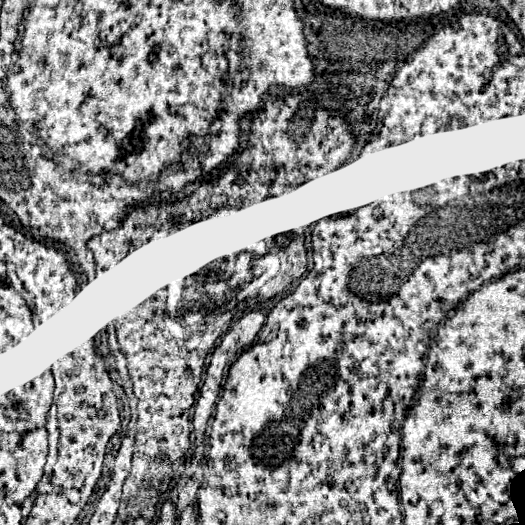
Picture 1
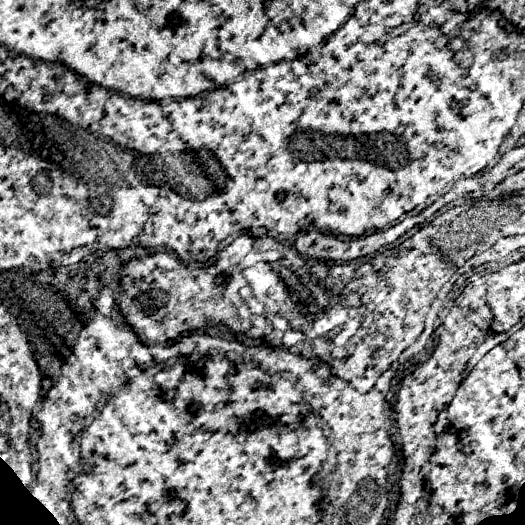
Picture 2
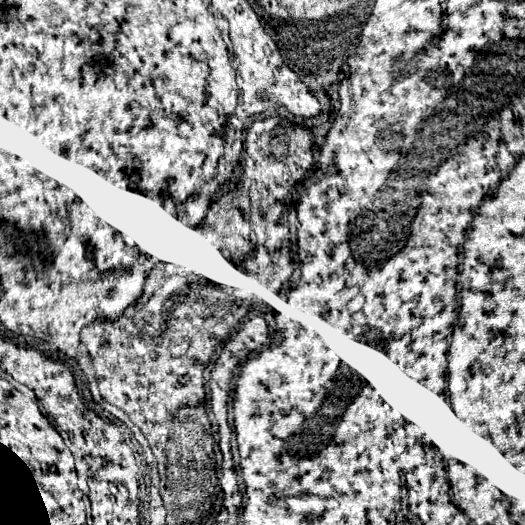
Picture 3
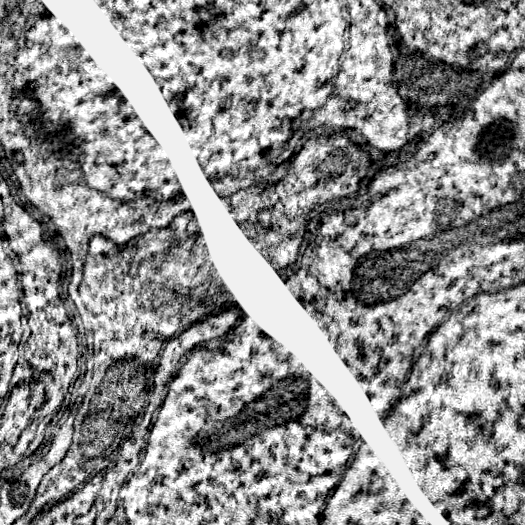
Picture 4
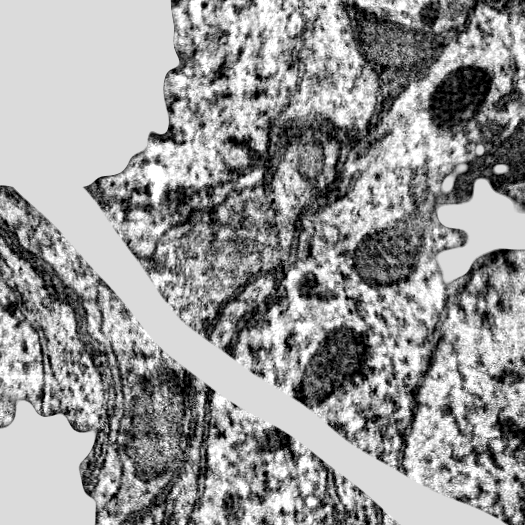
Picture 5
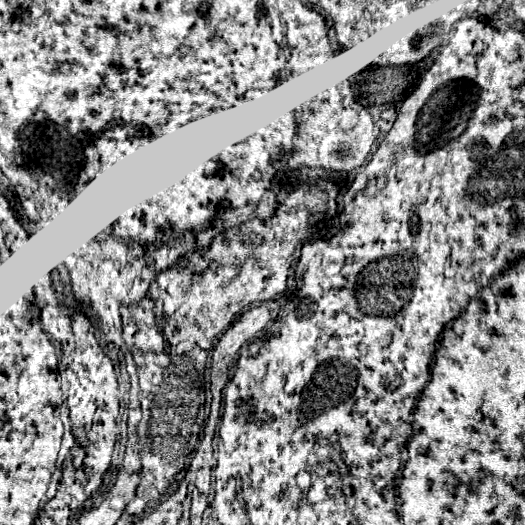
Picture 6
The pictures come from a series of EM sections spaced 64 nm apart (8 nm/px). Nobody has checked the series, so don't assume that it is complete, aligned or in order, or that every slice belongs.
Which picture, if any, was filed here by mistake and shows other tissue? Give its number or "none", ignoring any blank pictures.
none

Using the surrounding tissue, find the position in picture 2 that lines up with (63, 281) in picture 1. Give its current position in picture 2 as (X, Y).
(414, 384)

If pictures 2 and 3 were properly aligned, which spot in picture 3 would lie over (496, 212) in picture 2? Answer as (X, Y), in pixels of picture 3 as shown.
(191, 517)

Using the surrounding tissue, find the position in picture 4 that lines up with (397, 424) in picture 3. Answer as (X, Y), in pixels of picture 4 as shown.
(297, 476)

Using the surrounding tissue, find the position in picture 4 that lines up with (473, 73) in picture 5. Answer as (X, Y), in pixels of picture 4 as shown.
(510, 117)

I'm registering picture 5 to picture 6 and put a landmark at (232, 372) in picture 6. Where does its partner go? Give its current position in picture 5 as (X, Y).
(235, 347)

